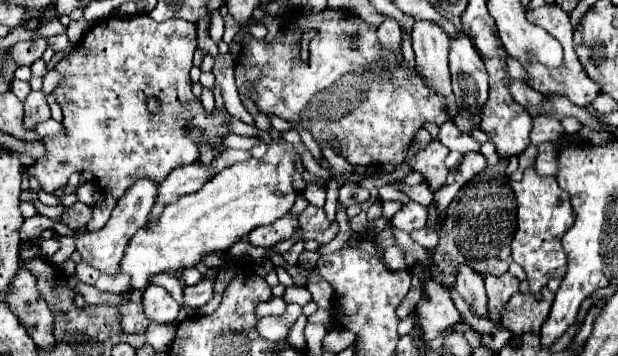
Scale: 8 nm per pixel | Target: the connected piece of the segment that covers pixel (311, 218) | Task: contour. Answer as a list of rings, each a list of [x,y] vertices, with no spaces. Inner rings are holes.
[[[307,205],[307,209],[299,215],[299,223],[303,231],[323,231],[329,227],[325,211],[315,205]]]

